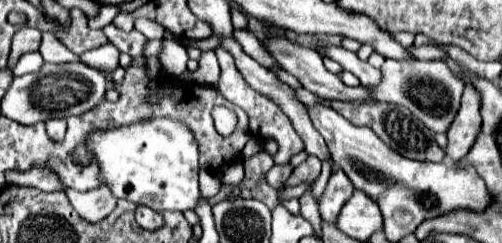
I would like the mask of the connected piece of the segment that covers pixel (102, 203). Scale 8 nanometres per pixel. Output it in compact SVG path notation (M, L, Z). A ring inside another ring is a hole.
M105 185L97 187L95 191L85 191L85 193L67 189L65 195L69 197L73 209L89 223L97 223L97 221L105 219L117 205L117 197L113 197L109 187L105 187Z

